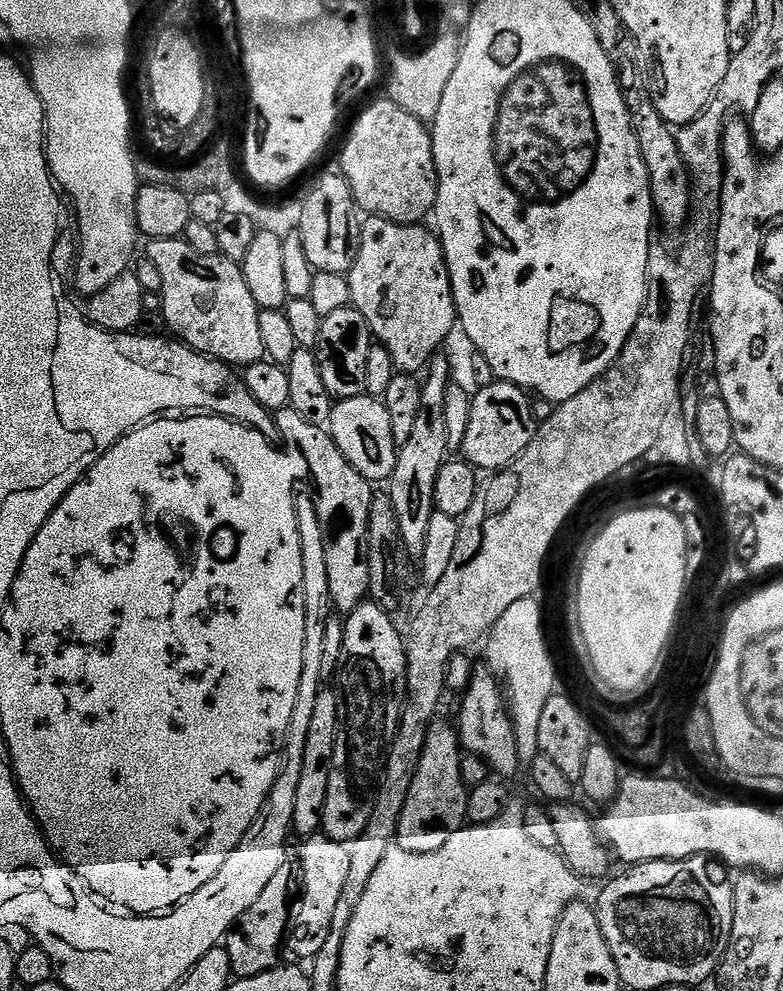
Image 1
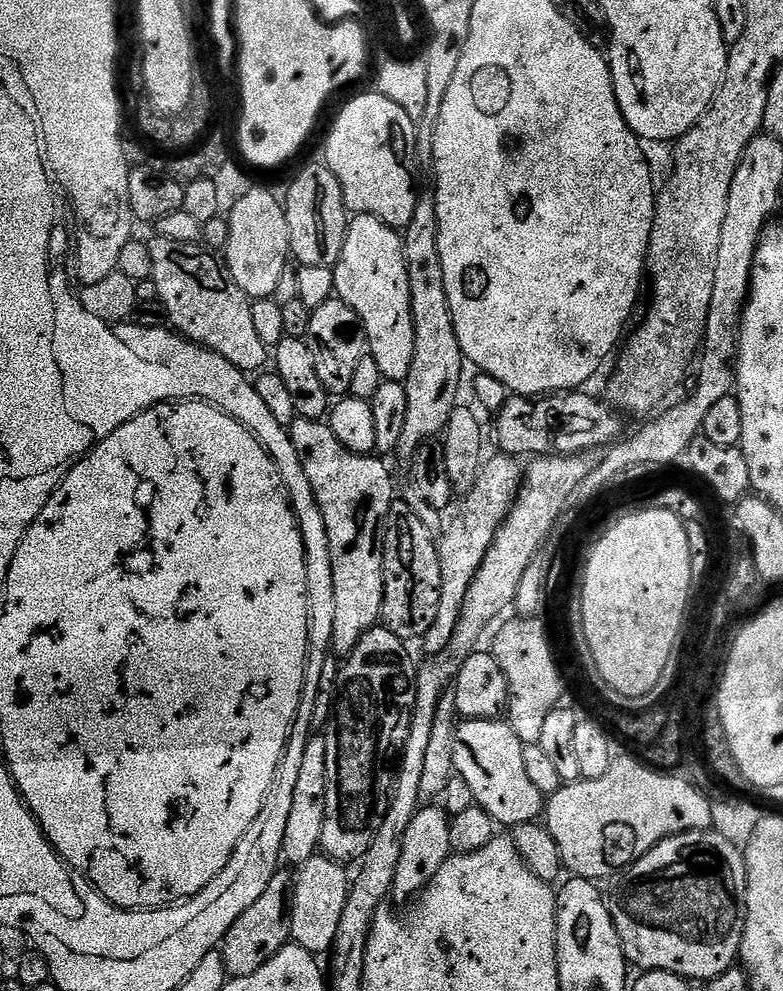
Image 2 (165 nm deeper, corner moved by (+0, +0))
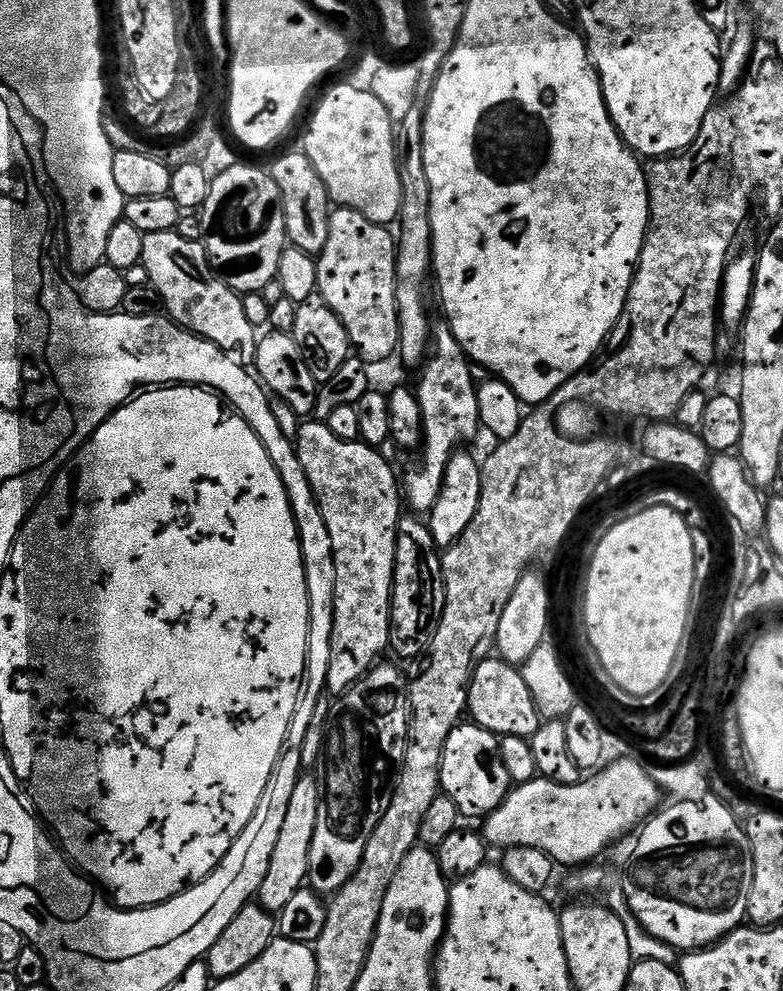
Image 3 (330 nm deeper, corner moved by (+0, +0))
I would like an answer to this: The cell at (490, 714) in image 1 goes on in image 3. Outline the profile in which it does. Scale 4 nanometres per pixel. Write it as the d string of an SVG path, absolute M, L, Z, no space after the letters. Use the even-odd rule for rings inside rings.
M461 722L446 738L446 746L442 754L442 770L440 786L443 795L454 798L454 806L458 806L461 817L479 821L487 818L512 791L514 785L510 774L506 774L506 766L500 753L500 736L488 732L473 722Z

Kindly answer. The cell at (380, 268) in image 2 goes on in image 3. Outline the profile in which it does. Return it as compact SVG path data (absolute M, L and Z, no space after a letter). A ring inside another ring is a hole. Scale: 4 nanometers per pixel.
M337 207L330 218L330 234L326 246L316 257L318 282L316 290L321 300L338 314L342 326L346 326L348 340L359 359L375 366L397 355L400 346L400 323L396 305L396 238L385 225L370 222L358 210Z

